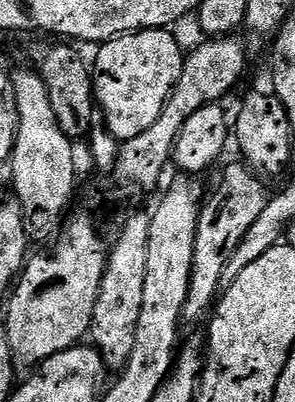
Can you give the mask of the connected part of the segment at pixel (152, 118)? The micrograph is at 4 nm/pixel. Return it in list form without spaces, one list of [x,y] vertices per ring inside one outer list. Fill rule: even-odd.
[[[167,28],[137,30],[98,47],[95,66],[93,62],[95,101],[101,111],[102,125],[120,143],[141,136],[141,132],[156,122],[171,96],[175,81],[181,76],[185,50],[179,47],[171,33]]]

